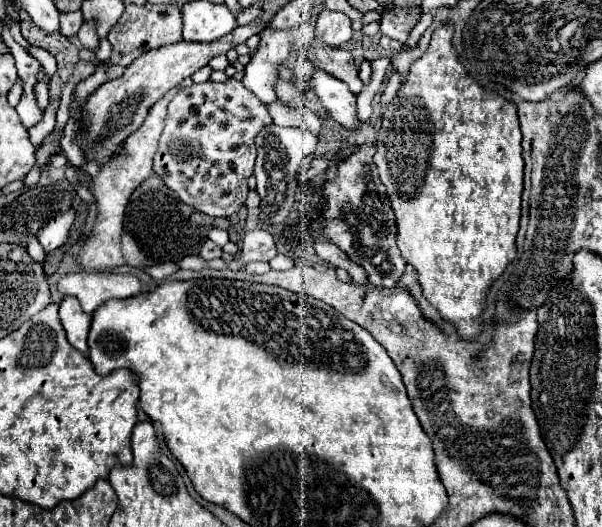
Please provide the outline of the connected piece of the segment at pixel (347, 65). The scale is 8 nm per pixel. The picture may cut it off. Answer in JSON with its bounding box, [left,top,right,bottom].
[299,41,363,95]

